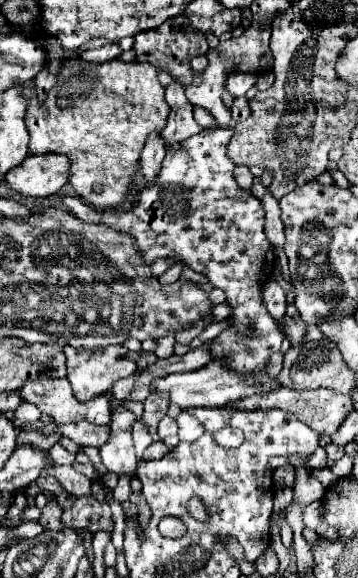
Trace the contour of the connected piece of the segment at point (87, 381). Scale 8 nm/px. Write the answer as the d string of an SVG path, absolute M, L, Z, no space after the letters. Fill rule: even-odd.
M64 346L66 354L66 368L68 368L68 380L72 384L74 396L80 402L86 402L98 394L106 394L118 380L128 378L136 372L136 362L130 360L126 346L106 346L98 350L76 350L72 346Z

